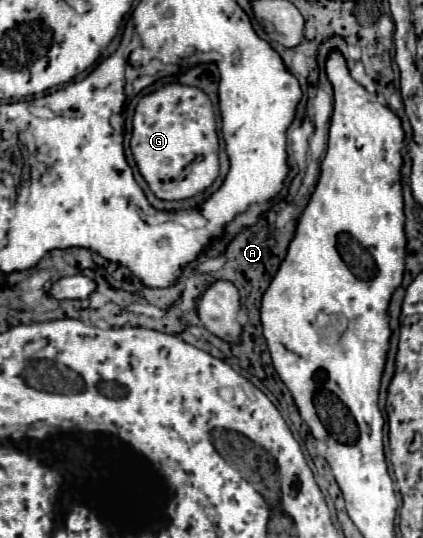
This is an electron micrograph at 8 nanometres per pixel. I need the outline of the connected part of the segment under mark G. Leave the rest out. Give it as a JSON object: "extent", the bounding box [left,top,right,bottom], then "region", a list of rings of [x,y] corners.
{"extent":[132,83,218,201],"region":[[[170,83],[140,99],[134,113],[132,153],[156,197],[178,201],[192,197],[218,177],[218,135],[214,109],[198,87]]]}

